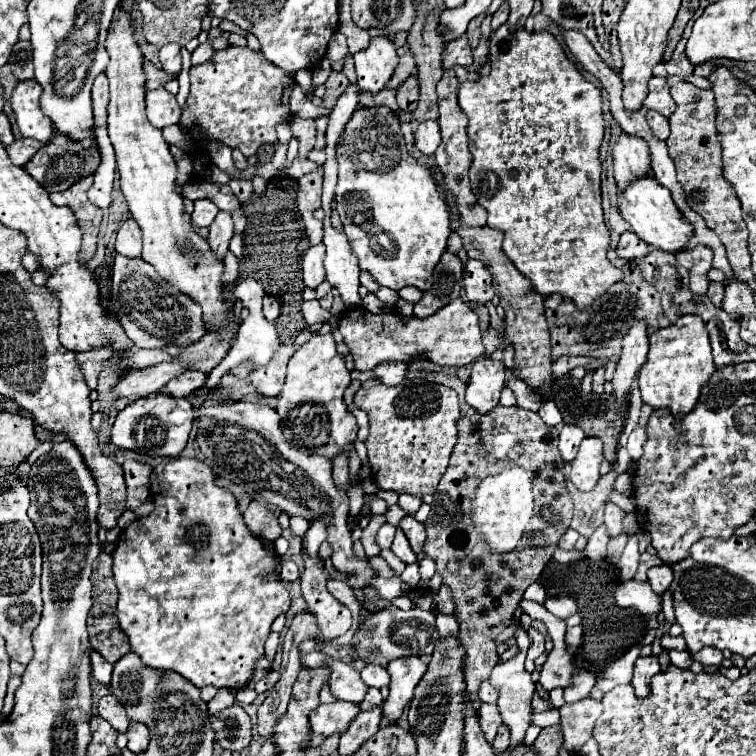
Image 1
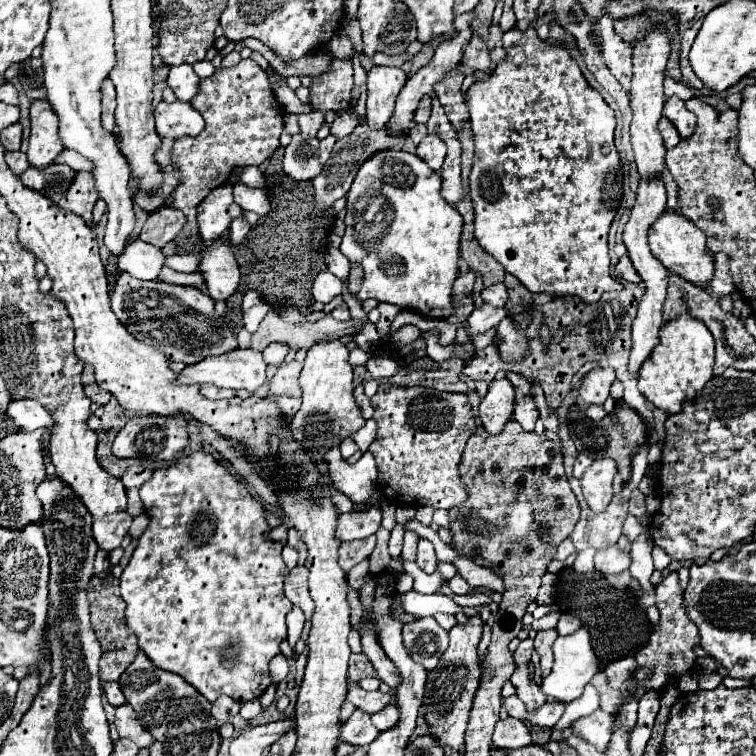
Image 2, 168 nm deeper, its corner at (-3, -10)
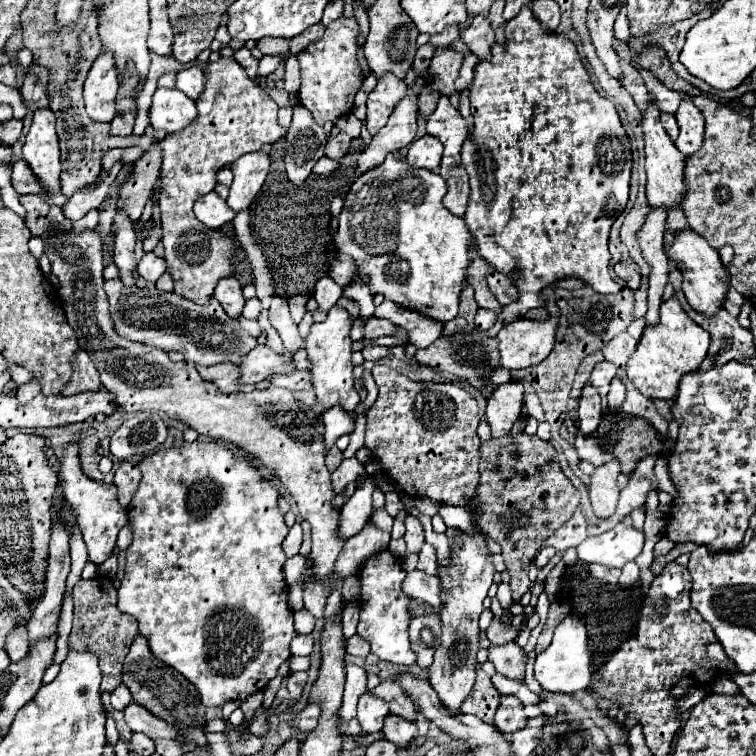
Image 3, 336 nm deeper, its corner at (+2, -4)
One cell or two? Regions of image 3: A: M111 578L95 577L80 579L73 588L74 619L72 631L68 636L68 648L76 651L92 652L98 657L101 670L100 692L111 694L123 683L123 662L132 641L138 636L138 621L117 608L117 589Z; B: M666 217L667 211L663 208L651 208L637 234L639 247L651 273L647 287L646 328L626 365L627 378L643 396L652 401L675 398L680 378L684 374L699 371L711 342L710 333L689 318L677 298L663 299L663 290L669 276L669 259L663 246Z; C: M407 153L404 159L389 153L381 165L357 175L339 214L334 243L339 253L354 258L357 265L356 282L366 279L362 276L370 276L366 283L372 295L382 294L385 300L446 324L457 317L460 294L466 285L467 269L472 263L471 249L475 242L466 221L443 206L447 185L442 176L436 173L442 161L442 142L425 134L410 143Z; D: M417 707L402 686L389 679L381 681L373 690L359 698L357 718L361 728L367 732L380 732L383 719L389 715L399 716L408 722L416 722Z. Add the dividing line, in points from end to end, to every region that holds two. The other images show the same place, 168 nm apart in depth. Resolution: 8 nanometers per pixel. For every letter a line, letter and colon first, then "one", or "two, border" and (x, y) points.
A: one
B: two, border (663, 299), (658, 309), (658, 321), (654, 324), (646, 325)
C: two, border (404, 159), (416, 168), (430, 169), (435, 172)
D: two, border (371, 690), (386, 702), (391, 714)

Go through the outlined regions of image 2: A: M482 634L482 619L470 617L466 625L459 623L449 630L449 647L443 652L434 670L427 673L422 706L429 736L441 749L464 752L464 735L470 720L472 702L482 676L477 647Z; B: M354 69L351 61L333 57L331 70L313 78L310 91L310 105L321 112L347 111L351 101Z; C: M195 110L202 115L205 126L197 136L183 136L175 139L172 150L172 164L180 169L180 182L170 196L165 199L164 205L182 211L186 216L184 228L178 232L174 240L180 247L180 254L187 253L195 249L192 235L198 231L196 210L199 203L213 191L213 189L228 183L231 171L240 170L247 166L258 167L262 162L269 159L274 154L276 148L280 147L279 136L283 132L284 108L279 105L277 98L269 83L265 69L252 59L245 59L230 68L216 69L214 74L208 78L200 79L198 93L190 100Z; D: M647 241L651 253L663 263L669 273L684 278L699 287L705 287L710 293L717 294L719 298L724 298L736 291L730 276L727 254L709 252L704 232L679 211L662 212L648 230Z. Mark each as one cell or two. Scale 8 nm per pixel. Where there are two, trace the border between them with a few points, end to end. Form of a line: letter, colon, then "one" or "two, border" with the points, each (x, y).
A: one
B: one
C: one
D: two, border (713, 253), (713, 272), (705, 286)

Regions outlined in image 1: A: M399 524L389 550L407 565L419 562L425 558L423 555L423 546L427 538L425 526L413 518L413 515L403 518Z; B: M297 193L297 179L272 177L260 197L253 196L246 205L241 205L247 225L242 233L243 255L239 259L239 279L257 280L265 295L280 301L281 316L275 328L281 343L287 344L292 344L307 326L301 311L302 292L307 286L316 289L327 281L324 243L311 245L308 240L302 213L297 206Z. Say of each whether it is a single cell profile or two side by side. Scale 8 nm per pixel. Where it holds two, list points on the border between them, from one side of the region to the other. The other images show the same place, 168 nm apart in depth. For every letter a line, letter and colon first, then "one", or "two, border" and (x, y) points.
A: two, border (398, 527), (405, 535), (411, 550), (419, 559)
B: two, border (311, 245), (300, 261), (301, 278), (306, 286)

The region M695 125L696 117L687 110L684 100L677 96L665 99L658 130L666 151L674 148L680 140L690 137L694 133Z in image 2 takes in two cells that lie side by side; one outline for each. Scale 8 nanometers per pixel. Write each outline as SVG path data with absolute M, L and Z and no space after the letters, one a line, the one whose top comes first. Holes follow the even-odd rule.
M677 96L665 99L662 117L668 118L673 123L682 139L690 137L694 133L696 117L687 110L684 100L680 100Z
M662 117L658 122L658 130L662 136L666 151L674 148L682 140L673 123L668 118Z

